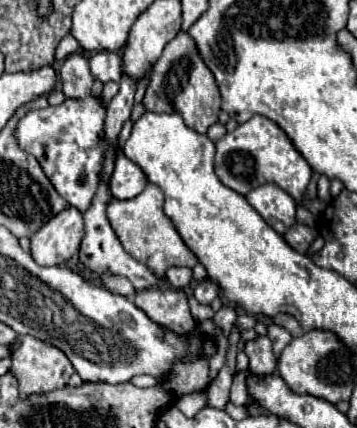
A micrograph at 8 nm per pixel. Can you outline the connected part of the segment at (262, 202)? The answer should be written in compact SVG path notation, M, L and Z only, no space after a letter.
M267 183L267 185L261 185L261 187L253 189L247 195L247 201L265 219L265 223L269 227L273 227L281 235L291 225L295 225L297 203L295 203L295 199L289 193L285 193L277 185Z

